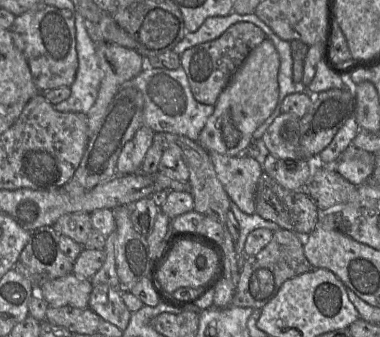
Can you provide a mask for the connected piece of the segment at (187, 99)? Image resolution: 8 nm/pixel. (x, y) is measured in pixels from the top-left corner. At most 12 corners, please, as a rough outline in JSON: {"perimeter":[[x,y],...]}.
{"perimeter":[[146,67],[131,84],[143,125],[197,141],[214,106],[187,75]]}

